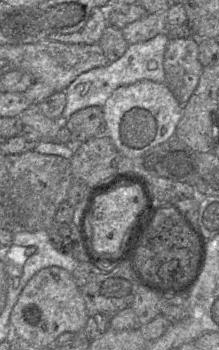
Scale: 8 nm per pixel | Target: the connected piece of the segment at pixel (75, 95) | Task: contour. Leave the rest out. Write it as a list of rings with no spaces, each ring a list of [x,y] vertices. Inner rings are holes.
[[[161,32],[150,40],[129,44],[123,56],[116,61],[109,62],[105,66],[93,68],[80,74],[64,91],[66,94],[66,105],[60,119],[52,120],[67,121],[72,114],[83,108],[90,106],[103,107],[113,91],[121,86],[130,85],[141,80],[151,80],[157,83],[166,83],[164,72],[164,54],[168,43],[169,37],[165,32]]]

